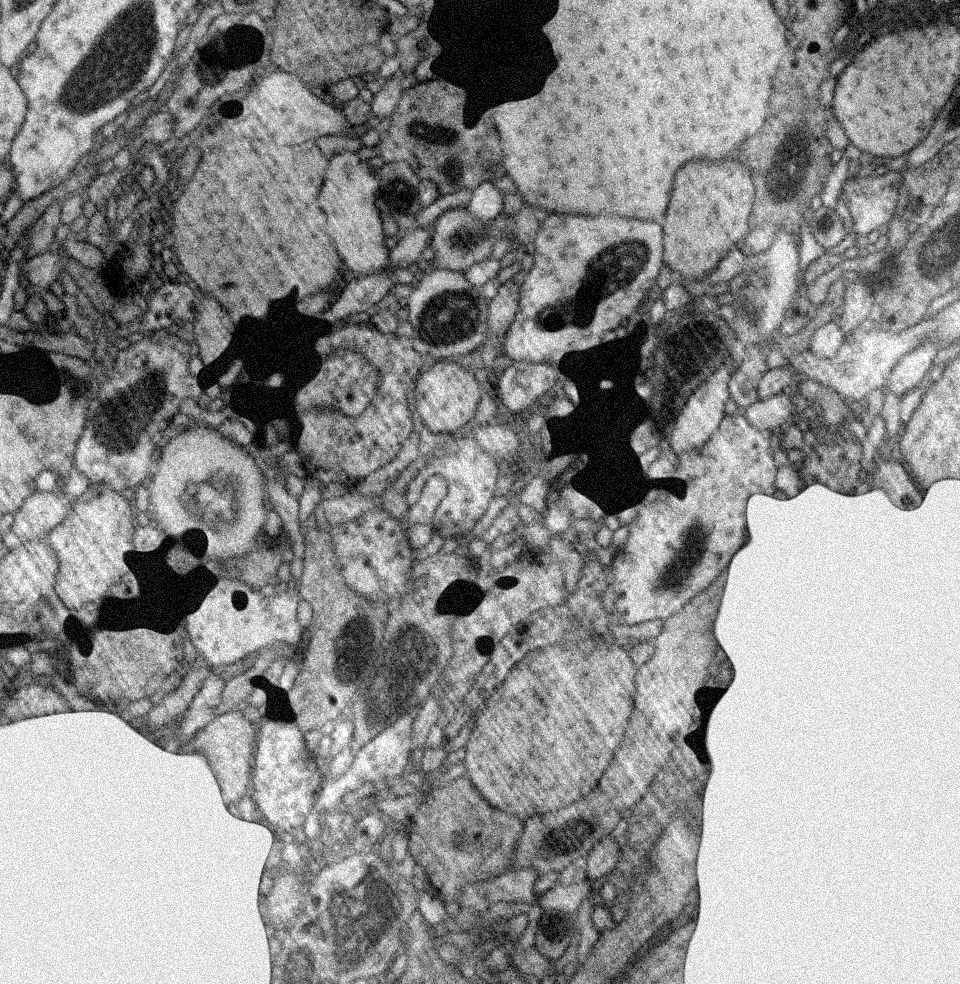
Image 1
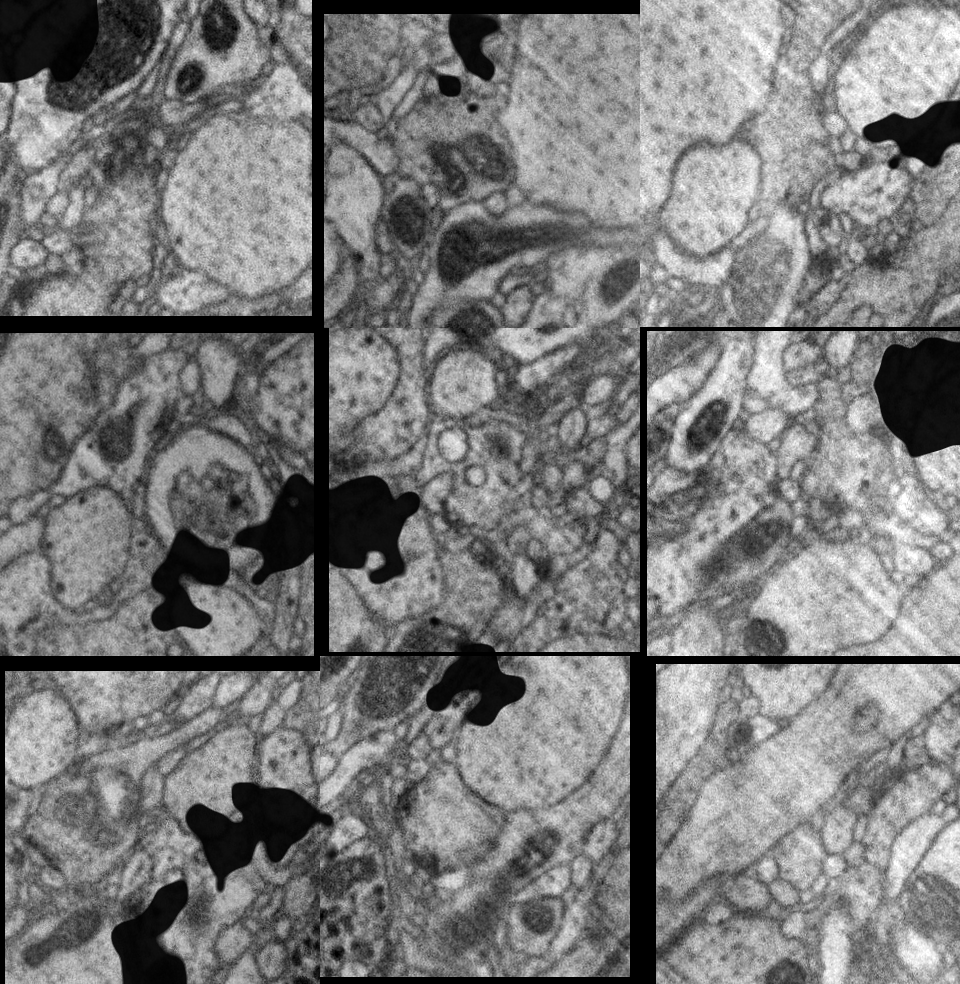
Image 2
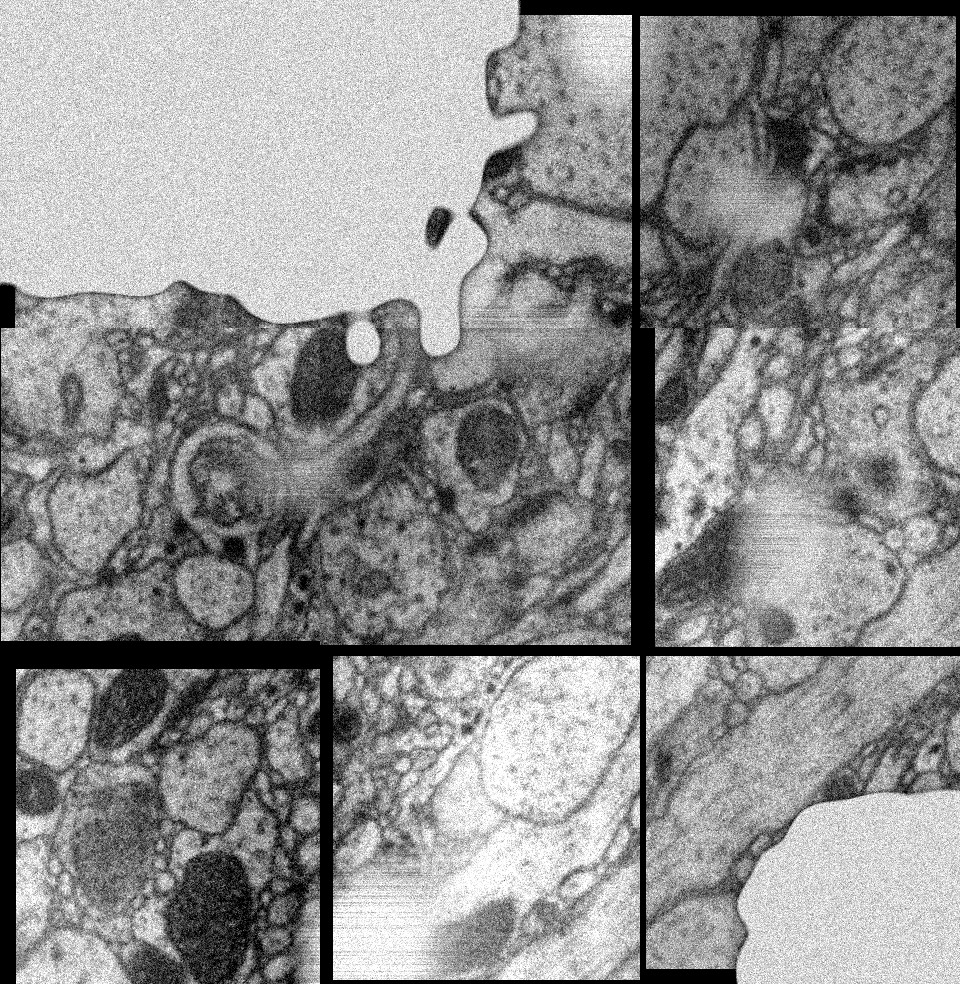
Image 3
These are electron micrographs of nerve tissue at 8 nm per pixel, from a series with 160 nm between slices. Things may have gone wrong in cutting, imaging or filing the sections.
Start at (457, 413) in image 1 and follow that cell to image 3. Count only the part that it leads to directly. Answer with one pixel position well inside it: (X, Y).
(462, 359)

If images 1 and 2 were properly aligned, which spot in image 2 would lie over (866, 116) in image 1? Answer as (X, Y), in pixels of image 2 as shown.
(866, 115)

